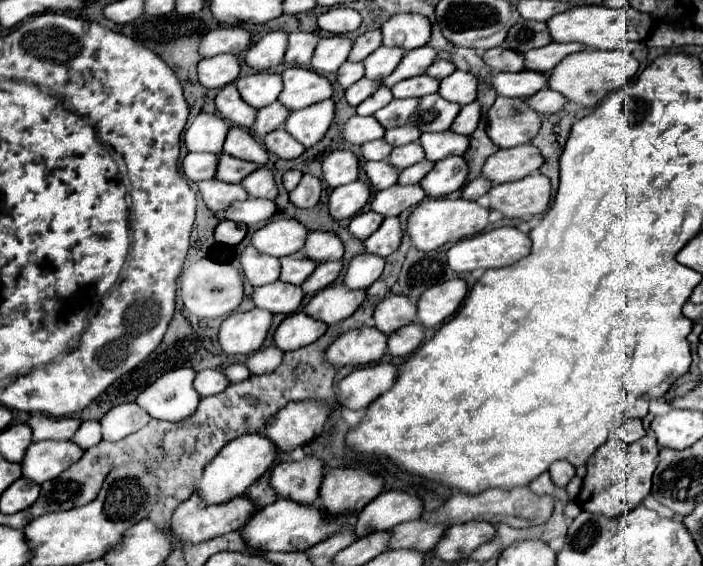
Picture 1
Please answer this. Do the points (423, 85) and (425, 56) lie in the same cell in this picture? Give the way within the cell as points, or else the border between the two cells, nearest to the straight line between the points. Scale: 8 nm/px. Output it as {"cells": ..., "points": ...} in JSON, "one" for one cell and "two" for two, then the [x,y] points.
{"cells":"two","points":[[391,89],[395,84],[401,82],[401,80],[406,80],[407,78],[412,78],[427,73]]}

